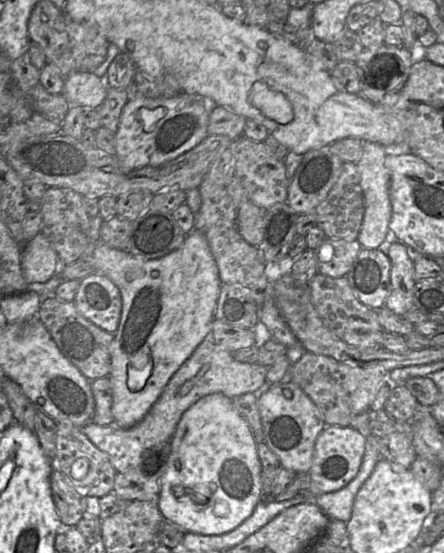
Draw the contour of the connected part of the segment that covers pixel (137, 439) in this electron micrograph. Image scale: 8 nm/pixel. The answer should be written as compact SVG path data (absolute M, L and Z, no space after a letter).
M205 339L175 372L159 399L139 423L123 429L115 424L99 425L90 422L81 429L98 449L108 455L115 470L125 473L137 464L147 449L171 440L182 414L197 400L213 393L222 393L234 399L244 393L256 392L264 385L267 370L268 367L259 363L237 361L231 352Z

